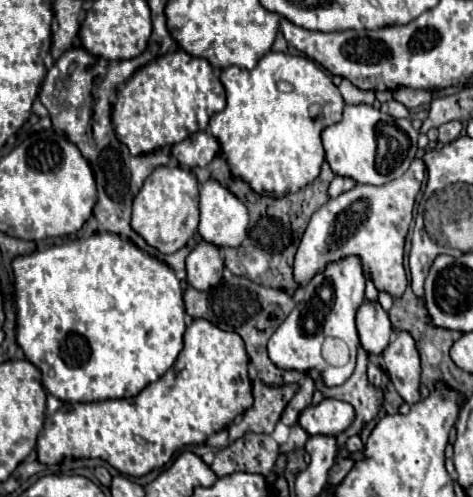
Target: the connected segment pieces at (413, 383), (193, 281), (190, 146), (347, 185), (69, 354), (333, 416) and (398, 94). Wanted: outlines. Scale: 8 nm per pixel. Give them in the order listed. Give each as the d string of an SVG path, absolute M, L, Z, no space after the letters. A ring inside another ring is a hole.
M399 331L395 339L389 343L387 351L383 351L385 359L385 371L397 389L397 393L407 401L409 405L417 403L421 399L419 395L419 353L415 349L413 337L405 331Z
M199 243L187 257L187 283L197 291L209 291L223 275L223 259L211 243Z
M205 131L189 135L185 141L171 147L171 155L183 169L209 165L211 159L217 155L217 151L219 151L217 139Z
M337 175L337 177L331 181L331 185L329 185L329 189L327 189L327 195L329 195L329 197L337 197L337 195L341 195L341 193L353 189L353 187L355 187L355 181L353 181L353 179L347 179L347 177L339 177L339 175Z
M95 233L89 239L75 239L75 241L67 241L63 245L47 247L45 251L35 251L27 257L15 259L13 273L15 273L15 303L17 303L17 343L23 349L25 357L35 367L39 367L45 389L61 401L93 403L93 401L105 401L105 399L135 397L143 387L147 387L155 379L163 377L163 373L167 371L167 367L171 367L175 363L175 359L183 347L185 307L183 307L183 293L181 293L179 279L163 261L139 251L139 247L135 243L131 243L127 239L119 239L119 235Z
M323 399L317 407L307 407L303 415L299 417L299 425L309 433L309 435L329 435L337 437L343 431L351 427L355 421L355 409L337 399Z
M397 89L393 91L393 99L403 103L407 109L415 109L419 105L429 105L431 99L433 99L433 91L427 89L427 91L415 91L415 89Z

